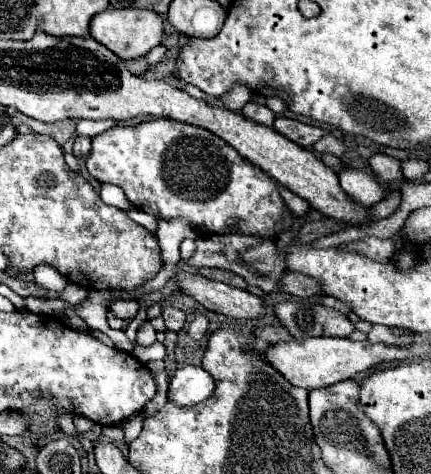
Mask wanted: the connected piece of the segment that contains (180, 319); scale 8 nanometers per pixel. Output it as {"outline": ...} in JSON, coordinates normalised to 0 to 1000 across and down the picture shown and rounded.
{"outline":[[[404,646],[376,650],[376,671],[381,671],[390,696],[404,696],[404,700],[418,700],[427,692],[427,679],[432,679],[432,662]]]}

